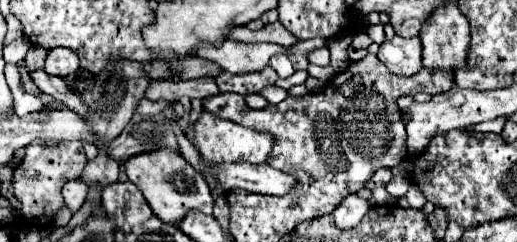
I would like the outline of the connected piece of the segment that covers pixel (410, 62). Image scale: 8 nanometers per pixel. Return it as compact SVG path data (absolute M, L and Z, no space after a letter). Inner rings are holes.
M395 34L391 40L385 40L379 48L379 60L393 72L401 76L411 76L421 70L421 38L403 38Z

